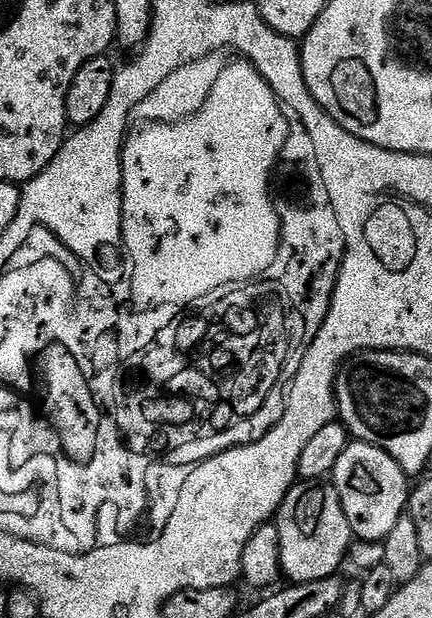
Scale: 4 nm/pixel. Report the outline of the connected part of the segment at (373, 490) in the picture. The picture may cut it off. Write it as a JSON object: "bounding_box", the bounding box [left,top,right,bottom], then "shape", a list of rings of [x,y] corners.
{"bounding_box":[333,440,409,543],"shape":[[[352,440],[341,451],[341,459],[337,459],[337,467],[333,474],[333,484],[337,495],[341,499],[341,507],[349,519],[349,527],[356,538],[363,541],[381,543],[393,531],[397,519],[401,519],[408,512],[409,478],[401,471],[401,467],[385,451],[376,445],[364,441]]]}

